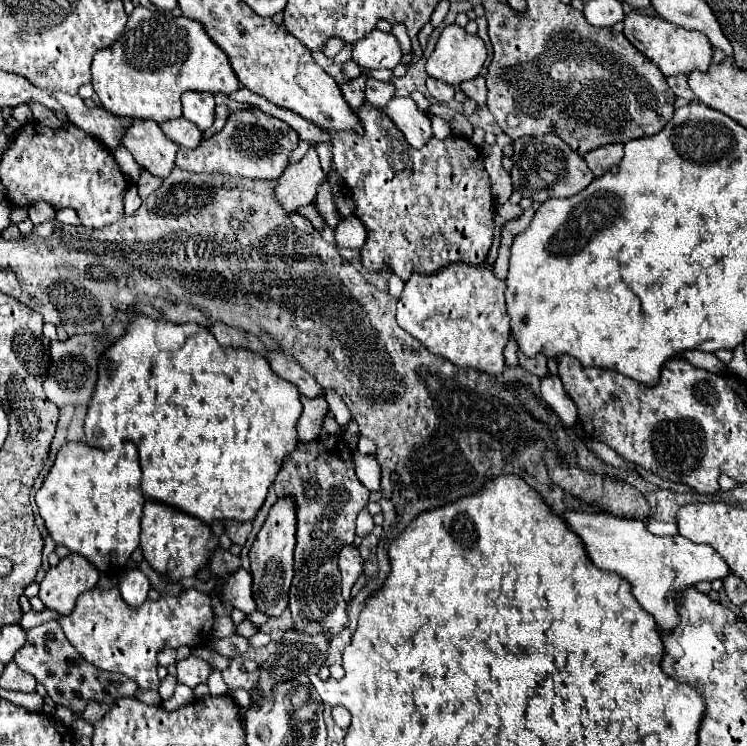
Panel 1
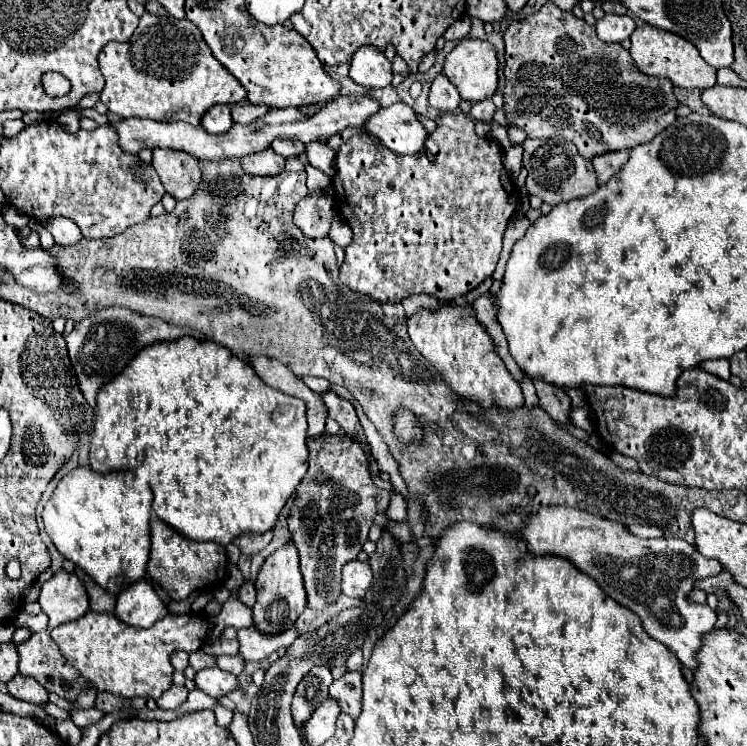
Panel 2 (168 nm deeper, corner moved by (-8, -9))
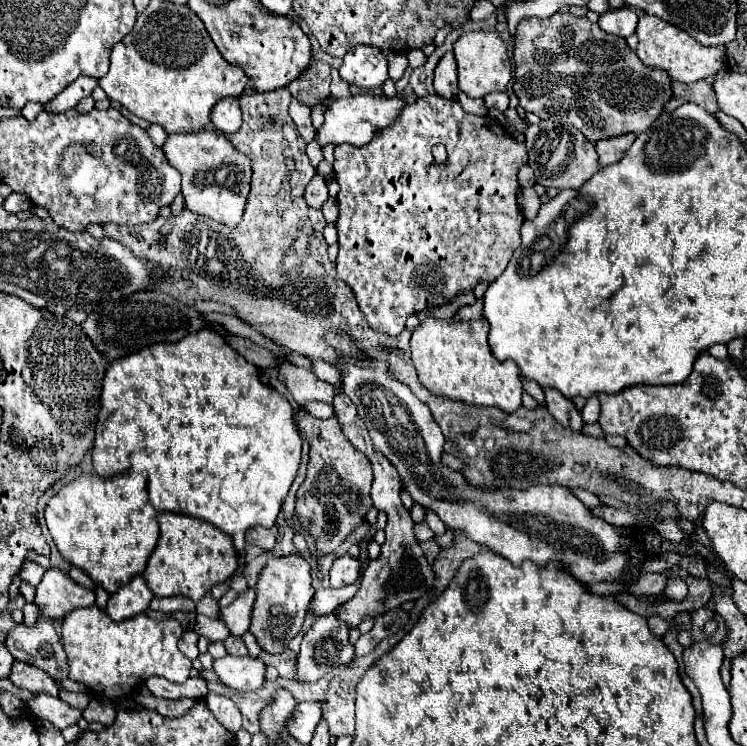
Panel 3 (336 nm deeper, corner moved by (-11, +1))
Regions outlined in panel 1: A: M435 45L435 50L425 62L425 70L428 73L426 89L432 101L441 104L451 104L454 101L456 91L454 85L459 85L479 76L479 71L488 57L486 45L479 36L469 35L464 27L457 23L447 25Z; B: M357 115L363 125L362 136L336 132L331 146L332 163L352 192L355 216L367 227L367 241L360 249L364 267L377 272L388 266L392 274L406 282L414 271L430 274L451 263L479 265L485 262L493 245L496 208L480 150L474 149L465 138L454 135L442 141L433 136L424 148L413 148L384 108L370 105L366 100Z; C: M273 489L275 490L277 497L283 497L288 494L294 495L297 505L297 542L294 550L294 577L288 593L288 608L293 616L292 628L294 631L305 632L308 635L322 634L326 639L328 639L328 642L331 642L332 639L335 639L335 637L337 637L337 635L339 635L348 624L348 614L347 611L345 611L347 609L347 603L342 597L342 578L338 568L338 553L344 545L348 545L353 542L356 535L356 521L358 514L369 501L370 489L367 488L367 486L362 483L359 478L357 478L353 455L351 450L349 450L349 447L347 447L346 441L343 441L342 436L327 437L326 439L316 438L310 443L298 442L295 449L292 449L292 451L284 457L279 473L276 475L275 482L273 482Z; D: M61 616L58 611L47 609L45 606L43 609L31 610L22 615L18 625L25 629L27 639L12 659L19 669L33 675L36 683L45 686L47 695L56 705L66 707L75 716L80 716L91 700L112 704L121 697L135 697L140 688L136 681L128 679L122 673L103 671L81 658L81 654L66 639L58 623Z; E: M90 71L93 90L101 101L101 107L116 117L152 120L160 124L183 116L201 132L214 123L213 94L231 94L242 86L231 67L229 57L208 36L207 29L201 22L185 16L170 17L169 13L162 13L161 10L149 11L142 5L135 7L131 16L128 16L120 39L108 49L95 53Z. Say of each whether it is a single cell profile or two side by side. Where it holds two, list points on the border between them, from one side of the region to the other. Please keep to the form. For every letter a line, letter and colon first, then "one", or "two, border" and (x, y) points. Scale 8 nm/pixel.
A: two, border (428, 76), (444, 80), (452, 86)
B: one
C: one
D: two, border (57, 620), (49, 620), (43, 624), (38, 624), (26, 632)
E: two, border (212, 94), (206, 91), (185, 90), (179, 98), (182, 115)

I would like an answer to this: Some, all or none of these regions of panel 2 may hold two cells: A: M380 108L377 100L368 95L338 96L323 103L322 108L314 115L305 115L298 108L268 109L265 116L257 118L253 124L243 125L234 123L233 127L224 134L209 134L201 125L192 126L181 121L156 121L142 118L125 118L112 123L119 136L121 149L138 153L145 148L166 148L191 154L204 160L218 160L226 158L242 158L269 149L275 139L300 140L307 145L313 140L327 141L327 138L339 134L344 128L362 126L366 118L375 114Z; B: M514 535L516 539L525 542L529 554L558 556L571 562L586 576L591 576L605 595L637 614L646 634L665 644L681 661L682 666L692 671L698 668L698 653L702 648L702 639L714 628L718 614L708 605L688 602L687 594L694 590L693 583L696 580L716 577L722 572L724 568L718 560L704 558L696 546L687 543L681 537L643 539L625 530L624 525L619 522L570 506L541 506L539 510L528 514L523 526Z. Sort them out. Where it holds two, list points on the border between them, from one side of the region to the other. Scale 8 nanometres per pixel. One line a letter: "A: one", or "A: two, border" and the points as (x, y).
A: one
B: one

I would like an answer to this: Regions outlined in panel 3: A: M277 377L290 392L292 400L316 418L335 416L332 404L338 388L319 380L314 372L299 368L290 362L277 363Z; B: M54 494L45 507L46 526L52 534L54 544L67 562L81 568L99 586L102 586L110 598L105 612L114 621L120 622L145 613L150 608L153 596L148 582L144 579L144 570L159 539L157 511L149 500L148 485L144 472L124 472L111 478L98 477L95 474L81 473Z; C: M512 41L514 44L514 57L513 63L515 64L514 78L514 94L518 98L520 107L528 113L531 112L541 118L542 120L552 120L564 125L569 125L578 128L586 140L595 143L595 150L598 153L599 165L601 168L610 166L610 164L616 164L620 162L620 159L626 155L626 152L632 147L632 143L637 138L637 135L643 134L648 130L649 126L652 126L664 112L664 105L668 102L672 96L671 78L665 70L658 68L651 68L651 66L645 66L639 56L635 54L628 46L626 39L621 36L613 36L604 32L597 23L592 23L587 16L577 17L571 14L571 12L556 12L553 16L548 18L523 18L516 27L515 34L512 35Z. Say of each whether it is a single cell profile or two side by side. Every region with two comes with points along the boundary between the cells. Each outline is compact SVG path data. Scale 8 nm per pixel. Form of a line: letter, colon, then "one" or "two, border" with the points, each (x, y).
A: two, border (331, 404), (323, 401), (310, 401), (302, 407)
B: two, border (142, 574), (134, 575), (125, 584), (108, 594)
C: two, border (636, 135), (630, 132), (613, 137), (605, 137), (594, 142)

